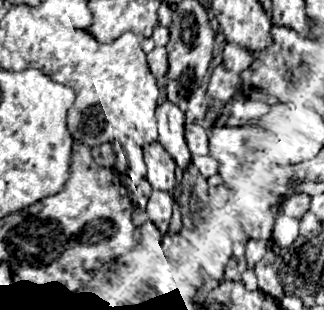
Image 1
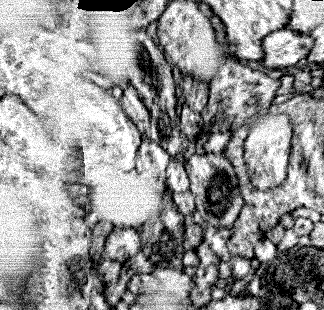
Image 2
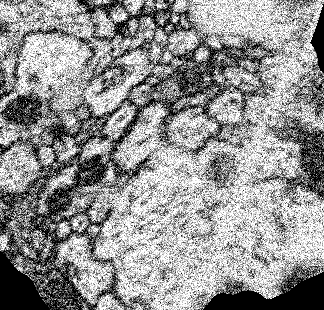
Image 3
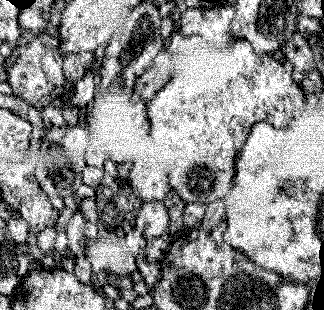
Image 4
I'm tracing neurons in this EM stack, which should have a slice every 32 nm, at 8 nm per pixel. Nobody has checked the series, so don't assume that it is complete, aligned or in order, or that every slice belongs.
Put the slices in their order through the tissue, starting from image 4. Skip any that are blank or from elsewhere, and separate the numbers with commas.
4, 2, 1, 3

